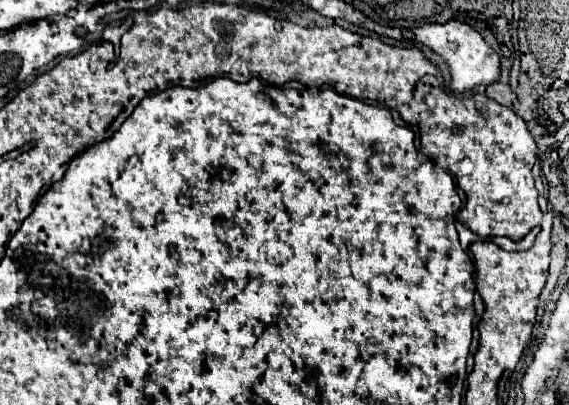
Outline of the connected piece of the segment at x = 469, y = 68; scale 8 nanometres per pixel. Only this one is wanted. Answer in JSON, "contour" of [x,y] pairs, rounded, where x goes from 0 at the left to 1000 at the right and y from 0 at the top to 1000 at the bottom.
{"contour":[[[791,49],[784,59],[745,59],[745,64],[729,67],[731,104],[752,114],[766,133],[773,133],[787,168],[791,168],[791,222],[798,232],[812,232],[815,222],[826,222],[830,212],[858,212],[875,198],[879,188],[879,143],[875,133],[851,104],[851,94],[822,59]]]}

